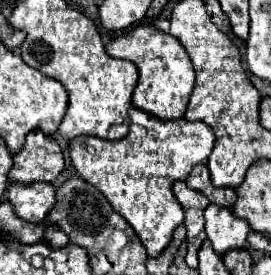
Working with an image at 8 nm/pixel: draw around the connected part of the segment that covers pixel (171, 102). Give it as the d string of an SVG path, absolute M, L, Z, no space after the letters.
M136 25L126 29L122 35L114 37L106 45L106 53L116 59L128 59L138 65L138 85L132 95L132 105L156 115L160 119L180 119L184 117L192 87L194 87L194 69L186 49L176 37L156 29L154 25Z

